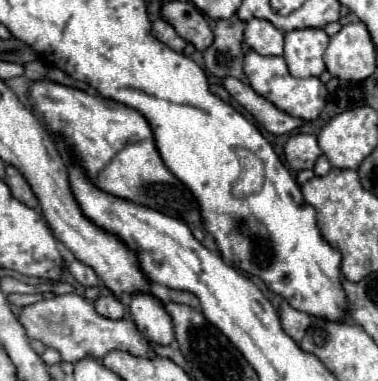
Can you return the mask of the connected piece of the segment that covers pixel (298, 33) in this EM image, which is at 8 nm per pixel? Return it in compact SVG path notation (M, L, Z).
M303 28L285 34L285 60L295 78L321 76L325 70L323 52L327 48L329 36L325 30Z

